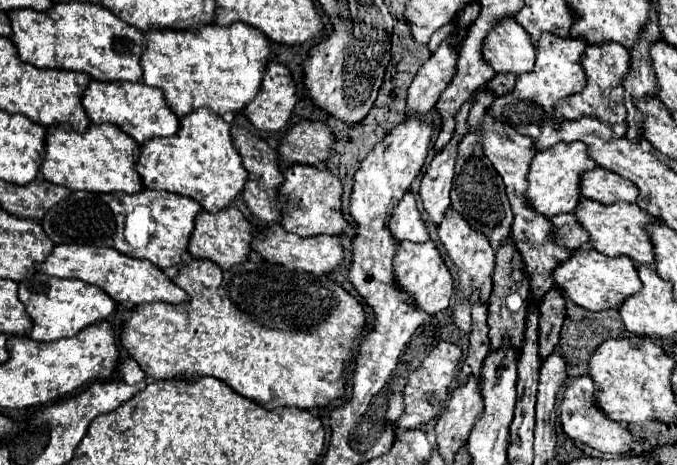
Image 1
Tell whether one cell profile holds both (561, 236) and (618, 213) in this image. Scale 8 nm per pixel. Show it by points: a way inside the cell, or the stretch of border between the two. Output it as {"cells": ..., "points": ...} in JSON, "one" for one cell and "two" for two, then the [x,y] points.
{"cells":"two","points":[[573,213],[575,215],[575,218],[577,219],[577,222],[583,227],[583,230],[585,230],[585,232],[588,234],[587,246]]}

